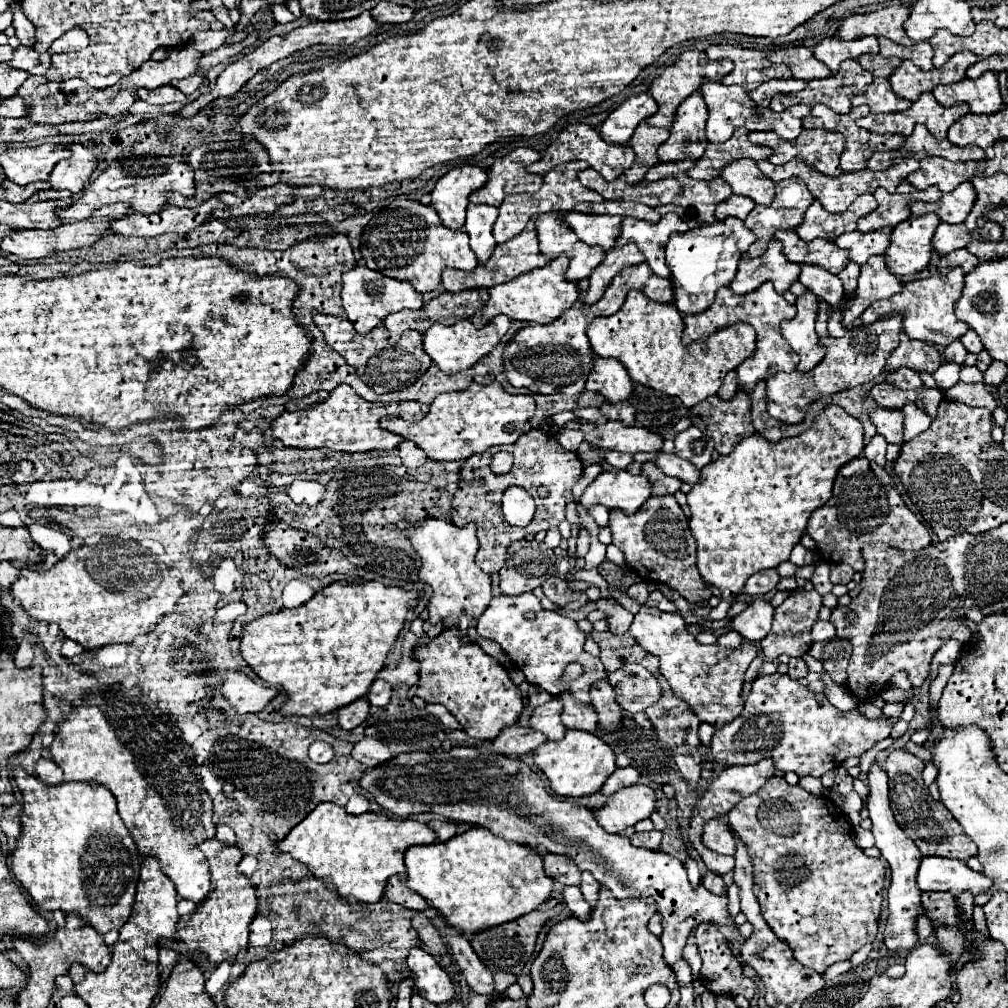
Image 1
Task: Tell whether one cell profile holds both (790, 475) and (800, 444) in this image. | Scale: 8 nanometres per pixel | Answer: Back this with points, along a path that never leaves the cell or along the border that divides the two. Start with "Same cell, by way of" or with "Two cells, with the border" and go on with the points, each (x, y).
Same cell, by way of (798, 466)

